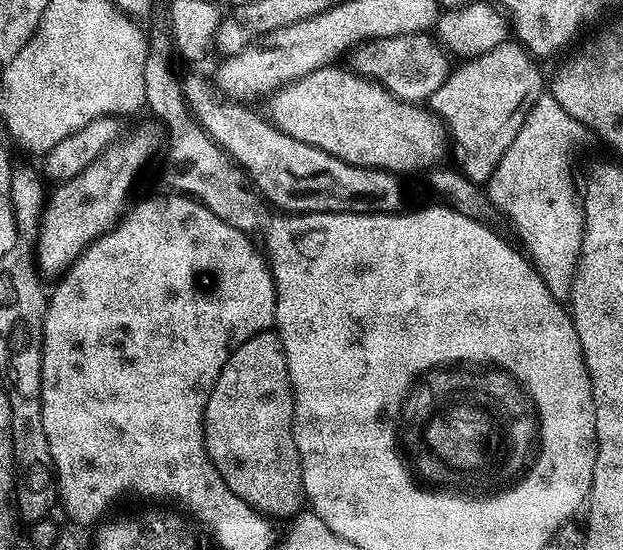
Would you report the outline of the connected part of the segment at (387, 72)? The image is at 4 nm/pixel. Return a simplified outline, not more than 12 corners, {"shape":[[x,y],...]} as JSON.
{"shape":[[424,32],[357,52],[356,71],[400,100],[428,101],[450,53]]}

